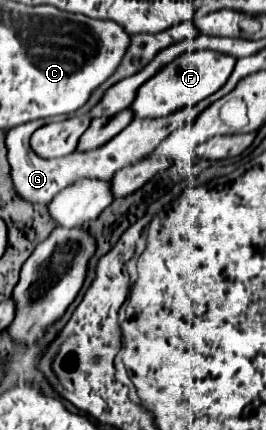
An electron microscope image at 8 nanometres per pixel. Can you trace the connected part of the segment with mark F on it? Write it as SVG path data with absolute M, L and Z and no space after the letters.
M200 50L200 52L186 52L172 60L168 66L164 66L156 76L146 80L136 94L136 100L132 102L132 110L136 118L160 118L168 116L176 110L182 110L186 106L198 104L200 100L208 98L216 90L220 90L226 80L230 78L234 70L236 58L234 56L224 56L222 52L212 52L212 50Z

